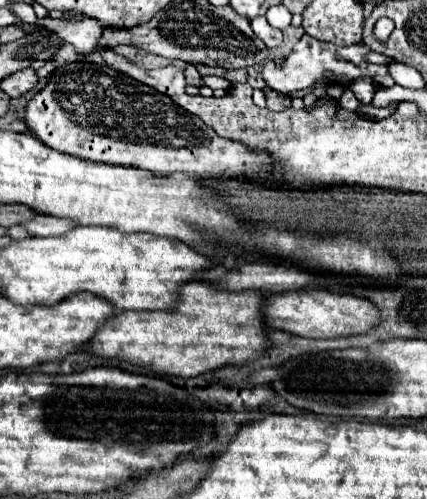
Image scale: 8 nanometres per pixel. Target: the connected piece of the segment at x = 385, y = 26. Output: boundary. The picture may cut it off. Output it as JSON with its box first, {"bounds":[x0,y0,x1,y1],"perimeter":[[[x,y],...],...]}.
{"bounds":[374,18,394,42],"perimeter":[[[380,18],[380,20],[376,22],[374,34],[376,34],[376,38],[380,38],[380,42],[386,42],[386,40],[390,38],[392,30],[394,30],[394,22],[388,20],[388,18]]]}

